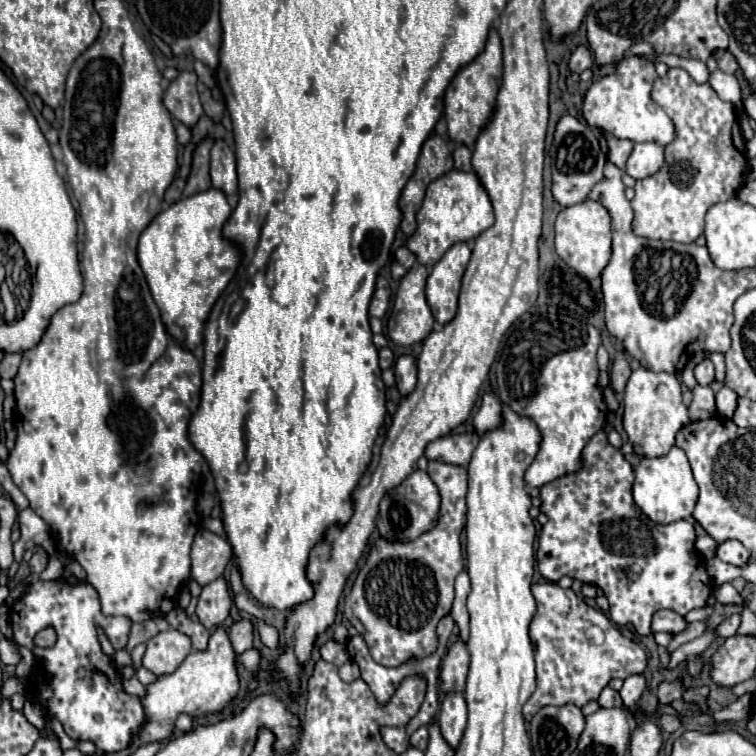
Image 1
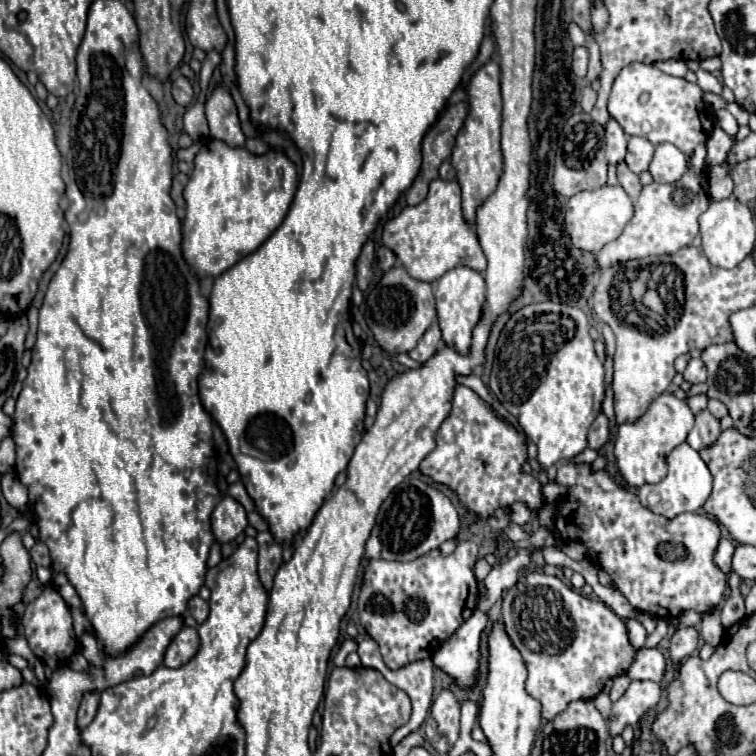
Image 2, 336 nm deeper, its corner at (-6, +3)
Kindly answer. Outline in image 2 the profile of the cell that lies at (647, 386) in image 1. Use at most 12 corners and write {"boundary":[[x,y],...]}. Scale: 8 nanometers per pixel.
{"boundary":[[670,392],[618,426],[614,454],[634,488],[660,482],[694,414]]}

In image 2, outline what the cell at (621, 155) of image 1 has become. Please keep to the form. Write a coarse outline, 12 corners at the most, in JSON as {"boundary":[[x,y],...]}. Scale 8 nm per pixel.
{"boundary":[[628,138],[626,164],[634,174],[648,170],[654,144]]}

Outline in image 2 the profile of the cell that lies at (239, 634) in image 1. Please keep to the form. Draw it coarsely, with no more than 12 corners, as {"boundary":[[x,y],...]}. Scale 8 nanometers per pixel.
{"boundary":[[258,532],[258,576],[268,592],[282,562],[282,546]]}

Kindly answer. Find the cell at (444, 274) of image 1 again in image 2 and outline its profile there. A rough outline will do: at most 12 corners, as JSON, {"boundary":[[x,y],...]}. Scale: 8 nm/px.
{"boundary":[[456,266],[436,284],[442,338],[468,352],[482,274]]}

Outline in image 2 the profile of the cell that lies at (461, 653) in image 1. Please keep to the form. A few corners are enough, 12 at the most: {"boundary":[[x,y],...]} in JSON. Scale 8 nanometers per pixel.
{"boundary":[[442,690],[426,720],[426,740],[448,752],[460,732],[460,704]]}

